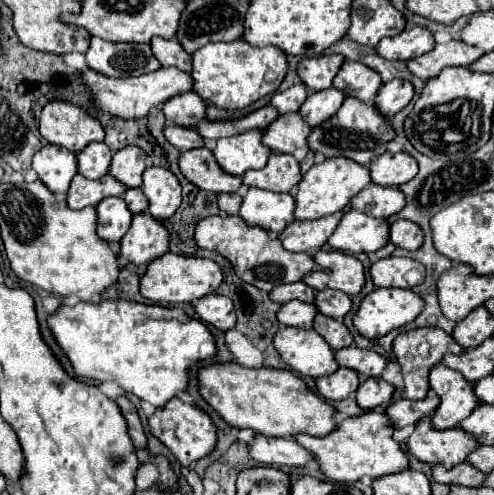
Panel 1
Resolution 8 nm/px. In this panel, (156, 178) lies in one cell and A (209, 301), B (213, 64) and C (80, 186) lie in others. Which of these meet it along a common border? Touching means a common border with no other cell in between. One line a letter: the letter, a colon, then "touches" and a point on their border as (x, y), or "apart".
A: apart
B: apart
C: apart

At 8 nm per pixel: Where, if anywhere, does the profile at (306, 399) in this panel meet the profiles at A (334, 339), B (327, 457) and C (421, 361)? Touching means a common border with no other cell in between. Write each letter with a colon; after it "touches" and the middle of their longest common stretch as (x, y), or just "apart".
A: apart
B: touches (316, 436)
C: apart

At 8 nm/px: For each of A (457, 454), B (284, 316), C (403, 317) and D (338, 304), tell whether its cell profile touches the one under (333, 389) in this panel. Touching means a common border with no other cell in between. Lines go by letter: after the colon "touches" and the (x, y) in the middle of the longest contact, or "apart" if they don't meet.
A: apart
B: apart
C: apart
D: apart

